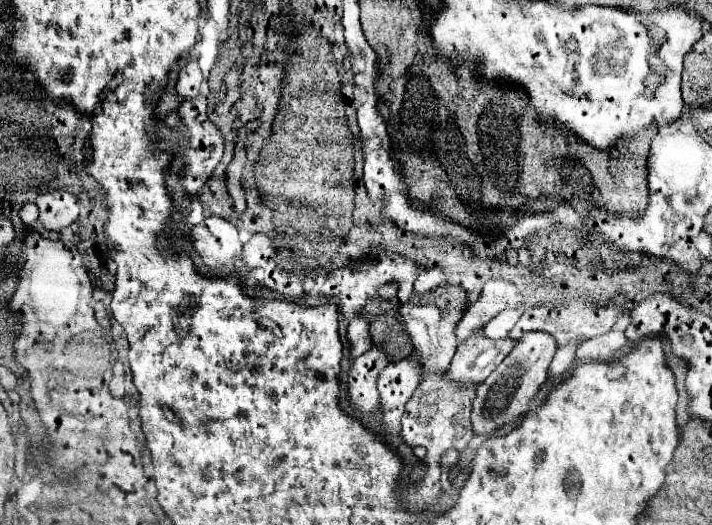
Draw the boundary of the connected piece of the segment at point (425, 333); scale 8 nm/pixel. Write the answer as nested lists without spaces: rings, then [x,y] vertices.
[[[439,286],[433,288],[425,294],[415,294],[415,298],[411,298],[409,302],[405,302],[405,306],[401,306],[399,314],[405,322],[405,330],[413,340],[413,352],[417,356],[421,356],[423,362],[423,376],[429,372],[439,372],[445,370],[453,358],[453,354],[457,352],[457,336],[455,336],[455,328],[461,322],[463,314],[465,314],[465,306],[469,304],[469,296],[463,288],[459,286]]]

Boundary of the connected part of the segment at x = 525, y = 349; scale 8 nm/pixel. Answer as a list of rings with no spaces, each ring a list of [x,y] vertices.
[[[543,330],[527,332],[519,344],[511,350],[511,354],[493,370],[493,374],[479,386],[477,398],[473,402],[473,430],[477,434],[491,434],[495,428],[509,424],[511,420],[523,416],[529,408],[531,398],[539,390],[539,386],[547,380],[549,364],[557,352],[557,340]]]

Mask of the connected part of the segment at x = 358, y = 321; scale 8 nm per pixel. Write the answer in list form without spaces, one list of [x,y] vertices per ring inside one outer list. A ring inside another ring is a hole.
[[[357,316],[357,318],[353,318],[349,322],[349,326],[347,326],[347,338],[349,338],[351,348],[353,348],[353,358],[361,356],[363,352],[367,352],[371,348],[369,328],[371,328],[371,322],[365,316]]]

